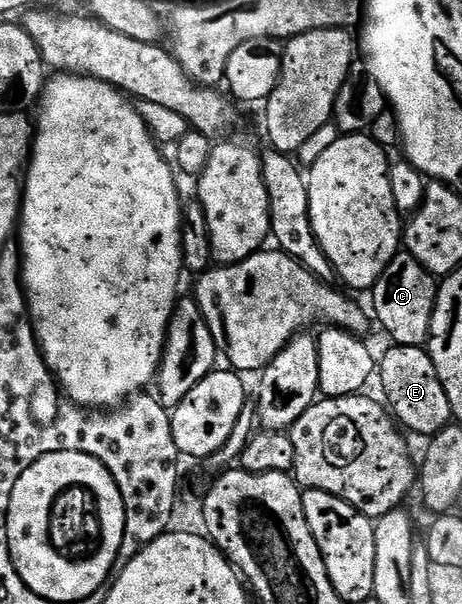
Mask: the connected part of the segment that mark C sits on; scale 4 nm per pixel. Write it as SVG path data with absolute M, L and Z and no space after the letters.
M406 251L398 253L385 267L381 279L377 279L369 297L375 304L375 317L379 325L397 345L426 346L431 335L431 316L435 310L435 297L439 285L431 272L419 260Z

